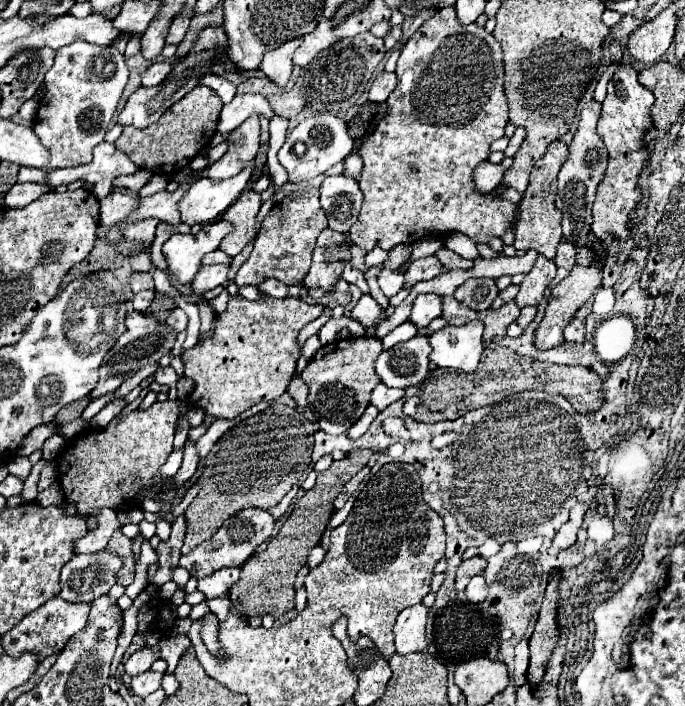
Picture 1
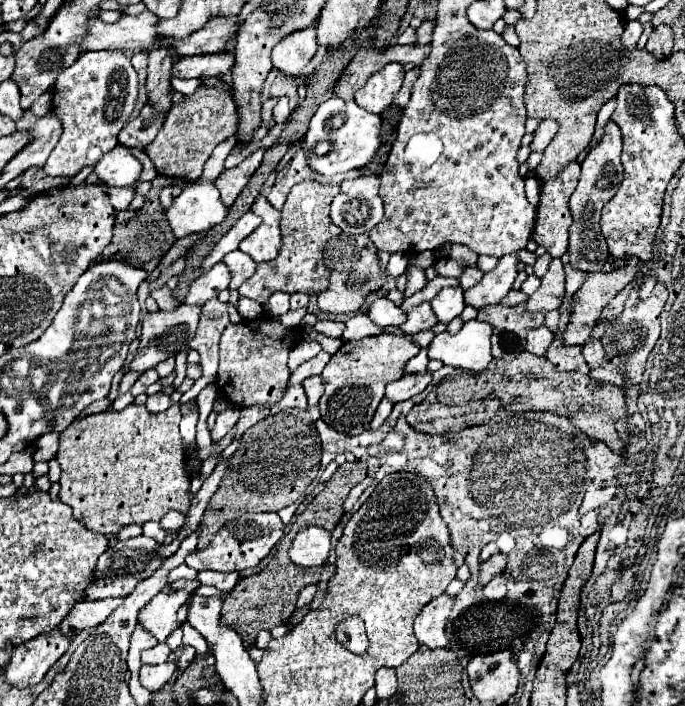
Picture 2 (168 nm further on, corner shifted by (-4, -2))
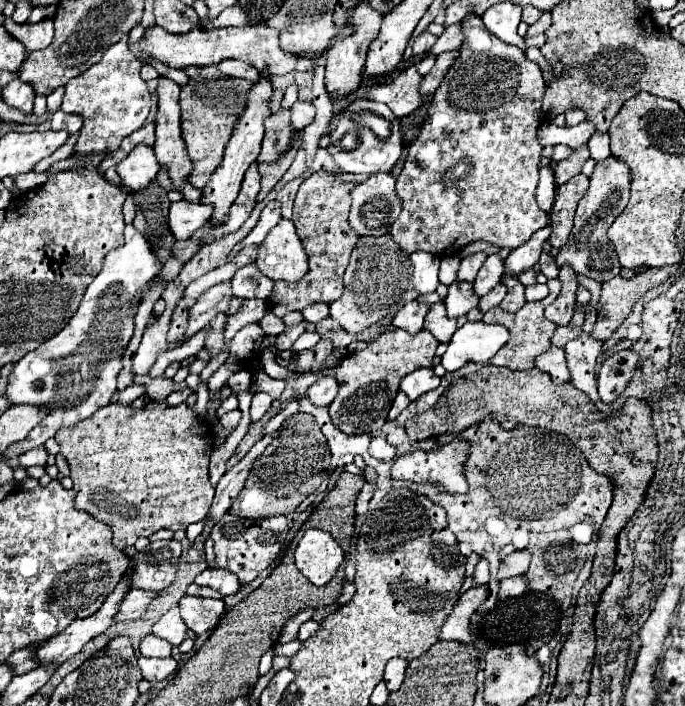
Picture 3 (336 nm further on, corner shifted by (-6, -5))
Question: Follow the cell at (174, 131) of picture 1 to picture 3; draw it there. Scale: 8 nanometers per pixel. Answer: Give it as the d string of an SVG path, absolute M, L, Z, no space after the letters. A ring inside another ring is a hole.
M216 67L200 69L196 79L190 79L186 87L180 91L180 107L182 107L182 139L188 149L188 157L192 159L192 173L188 181L202 189L216 167L222 163L224 147L232 135L232 127L238 115L244 111L246 93L252 87L250 81L222 77Z

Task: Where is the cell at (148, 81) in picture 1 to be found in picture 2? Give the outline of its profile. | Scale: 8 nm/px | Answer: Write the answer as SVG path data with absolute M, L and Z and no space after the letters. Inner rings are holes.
M208 54L208 56L192 56L180 58L174 62L172 76L180 78L218 78L232 72L236 64L234 54Z

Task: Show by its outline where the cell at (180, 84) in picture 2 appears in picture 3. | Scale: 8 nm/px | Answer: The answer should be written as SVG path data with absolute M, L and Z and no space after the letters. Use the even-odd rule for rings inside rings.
M148 59L148 63L152 63L158 71L160 71L160 75L166 75L166 77L170 77L172 81L176 81L180 87L186 87L188 85L188 73L184 71L184 69L172 69L172 67L166 67L166 65L162 65L160 61L154 61L154 59Z

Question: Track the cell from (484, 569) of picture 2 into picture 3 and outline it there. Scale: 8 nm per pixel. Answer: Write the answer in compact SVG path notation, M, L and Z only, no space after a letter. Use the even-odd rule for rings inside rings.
M514 551L508 557L502 559L502 565L498 569L496 579L502 581L506 577L514 577L514 575L524 575L530 563L530 553L528 551Z

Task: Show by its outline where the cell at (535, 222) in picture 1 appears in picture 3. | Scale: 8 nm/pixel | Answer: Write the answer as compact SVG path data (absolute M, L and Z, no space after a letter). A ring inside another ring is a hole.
M576 175L568 183L560 185L556 189L556 199L550 209L550 245L554 249L562 249L568 243L570 231L572 231L572 221L576 213L576 205L582 199L582 195L588 191L588 177L586 175Z

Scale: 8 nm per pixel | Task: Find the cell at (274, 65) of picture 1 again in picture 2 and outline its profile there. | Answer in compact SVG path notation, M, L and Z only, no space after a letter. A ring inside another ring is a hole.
M308 26L303 30L283 38L272 50L271 60L274 68L288 76L300 76L302 68L316 54L316 26Z

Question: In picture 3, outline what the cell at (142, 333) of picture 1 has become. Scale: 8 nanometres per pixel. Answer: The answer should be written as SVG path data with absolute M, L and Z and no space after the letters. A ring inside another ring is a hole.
M220 283L220 285L214 285L212 289L208 289L208 291L190 307L188 327L186 327L184 341L190 339L192 335L196 335L208 321L212 321L212 319L216 317L216 313L228 311L228 301L230 301L230 297L232 297L230 283Z

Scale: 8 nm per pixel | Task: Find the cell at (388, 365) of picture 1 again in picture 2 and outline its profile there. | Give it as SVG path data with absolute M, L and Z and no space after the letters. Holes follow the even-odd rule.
M422 348L420 354L412 358L408 366L404 366L404 374L426 374L426 366L428 366L428 350Z

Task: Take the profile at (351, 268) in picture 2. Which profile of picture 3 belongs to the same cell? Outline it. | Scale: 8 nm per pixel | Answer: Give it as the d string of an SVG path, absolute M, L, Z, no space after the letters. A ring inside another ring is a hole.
M390 235L360 237L344 273L344 293L340 299L330 303L330 317L334 317L348 333L358 333L384 317L392 317L398 307L418 297L410 285L410 273L412 267L408 253L404 253ZM406 283L408 287L402 291L402 285Z

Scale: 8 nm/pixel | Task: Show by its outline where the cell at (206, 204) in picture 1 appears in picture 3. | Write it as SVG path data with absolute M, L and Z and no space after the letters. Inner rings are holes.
M182 199L170 205L168 227L176 239L186 241L212 219L212 211L214 209L208 203L190 203Z

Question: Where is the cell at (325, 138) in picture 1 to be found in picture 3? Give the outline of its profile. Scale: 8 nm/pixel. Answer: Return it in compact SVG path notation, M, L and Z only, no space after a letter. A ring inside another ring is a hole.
M354 99L354 101L350 101L350 103L344 107L342 117L338 119L338 125L330 131L330 145L328 145L326 149L328 149L328 153L332 155L332 159L334 159L334 163L336 163L336 167L338 167L340 173L366 173L366 175L372 175L372 173L378 173L378 171L386 171L386 173L388 173L388 171L392 169L392 165L400 159L400 153L402 153L400 121L398 121L398 119L394 117L394 113L392 113L386 105L382 105L382 103L374 103L374 101L366 101L366 99ZM354 111L372 111L372 113L376 113L376 115L388 119L388 121L390 121L390 137L380 139L380 137L374 135L374 131L370 131L368 127L362 127L362 125L354 123L354 121L350 119L350 113L354 113ZM348 131L350 131L350 133L356 133L360 143L358 143L358 147L352 149L352 151L342 151L342 149L338 147L338 143L340 143L342 135L348 133Z

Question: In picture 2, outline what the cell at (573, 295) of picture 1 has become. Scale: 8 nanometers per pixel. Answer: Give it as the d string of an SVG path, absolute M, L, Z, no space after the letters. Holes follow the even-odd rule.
M626 266L614 272L596 272L588 274L582 288L576 292L572 302L572 318L564 332L564 342L572 344L584 344L590 338L592 328L600 320L602 310L610 304L610 300L626 288L636 276L640 268L638 266Z

